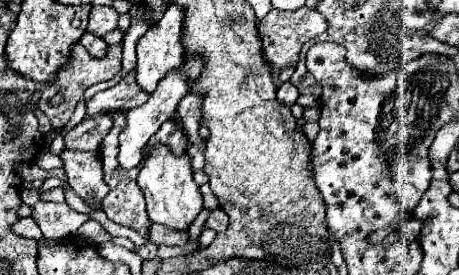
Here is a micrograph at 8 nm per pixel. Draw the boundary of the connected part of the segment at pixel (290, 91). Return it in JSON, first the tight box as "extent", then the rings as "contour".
{"extent":[276,82,298,106],"contour":[[[286,82],[286,84],[282,84],[282,86],[278,88],[276,98],[278,98],[278,102],[282,102],[282,104],[286,104],[286,106],[294,106],[296,100],[298,100],[298,90],[296,90],[296,86],[292,86],[290,82]]]}

